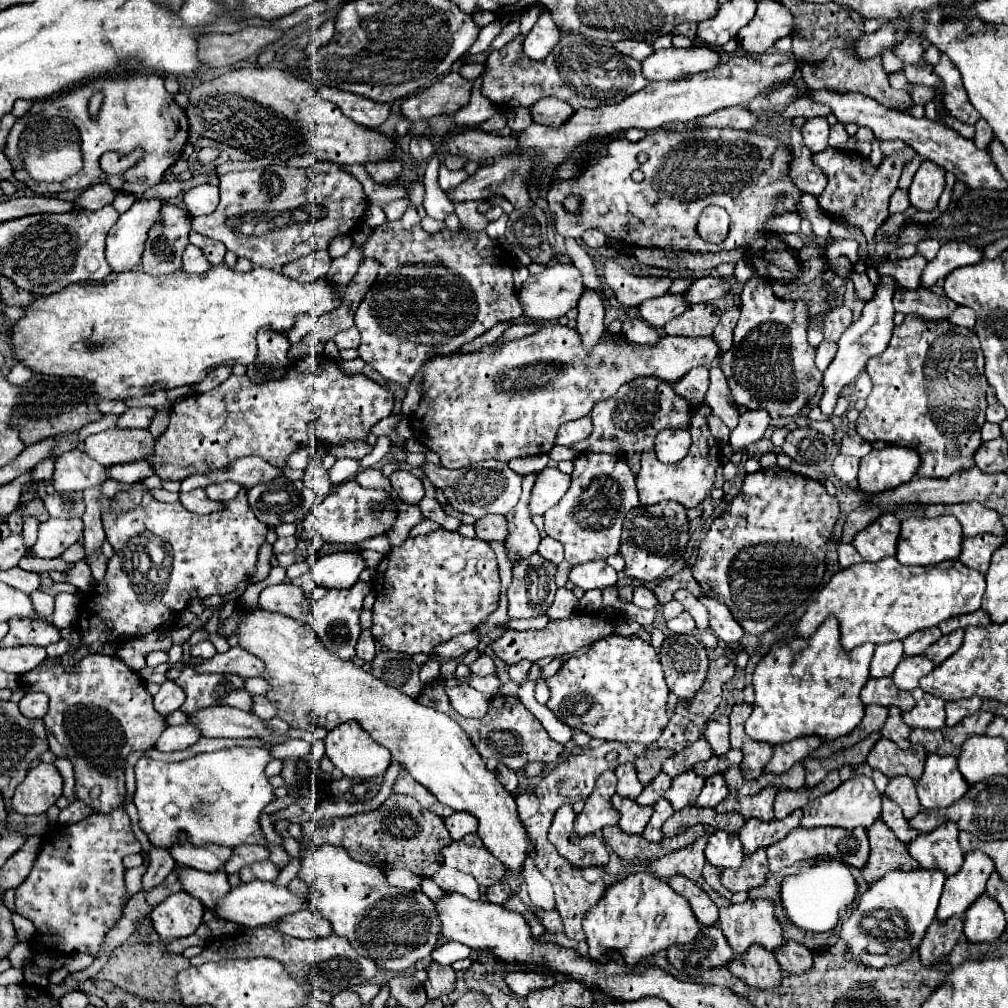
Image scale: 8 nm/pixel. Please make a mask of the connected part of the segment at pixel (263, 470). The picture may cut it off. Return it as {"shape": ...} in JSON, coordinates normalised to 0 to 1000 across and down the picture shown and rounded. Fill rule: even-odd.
{"shape":[[[245,452],[245,454],[237,454],[231,460],[227,460],[221,466],[211,466],[205,470],[191,470],[186,472],[180,478],[180,486],[178,488],[188,488],[191,484],[203,484],[207,480],[215,480],[215,478],[237,478],[241,484],[249,484],[253,480],[261,480],[265,476],[271,476],[273,472],[277,472],[279,466],[265,460],[261,454],[253,454],[253,452]]]}

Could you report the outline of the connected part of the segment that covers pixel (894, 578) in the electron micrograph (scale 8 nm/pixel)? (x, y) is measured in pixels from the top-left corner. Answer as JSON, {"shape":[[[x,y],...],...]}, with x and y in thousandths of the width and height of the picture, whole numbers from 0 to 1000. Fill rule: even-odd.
{"shape":[[[876,554],[872,558],[854,558],[832,565],[822,579],[811,589],[807,599],[797,609],[791,627],[805,631],[816,615],[826,609],[834,621],[834,639],[846,645],[852,639],[878,639],[898,635],[902,629],[930,621],[932,617],[967,607],[973,603],[977,589],[977,571],[959,563],[951,556],[936,556],[928,563],[896,563],[892,556]]]}

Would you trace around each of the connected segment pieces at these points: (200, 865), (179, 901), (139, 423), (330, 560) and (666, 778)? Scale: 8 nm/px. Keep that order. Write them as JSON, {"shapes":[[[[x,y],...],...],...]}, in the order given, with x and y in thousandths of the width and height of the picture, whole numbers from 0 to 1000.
{"shapes":[[[[176,837],[168,845],[176,857],[201,863],[201,865],[221,863],[223,855],[229,849],[229,841],[215,839],[215,837],[207,837],[201,841],[191,841],[191,837]]],[[[180,883],[156,897],[150,905],[150,913],[158,931],[168,933],[188,929],[189,925],[193,925],[199,917],[201,905],[201,897],[184,883]]],[[[128,405],[124,411],[120,411],[116,415],[116,423],[118,425],[148,425],[150,417],[152,417],[154,407],[152,405]]],[[[334,548],[326,552],[318,552],[311,567],[311,577],[314,581],[320,581],[324,585],[328,583],[348,583],[354,575],[358,565],[362,563],[362,558],[358,554],[358,548]]],[[[654,766],[652,772],[650,772],[646,778],[642,778],[640,784],[636,786],[636,790],[630,792],[630,794],[632,794],[636,800],[644,800],[644,798],[648,800],[654,792],[660,790],[660,786],[664,784],[664,780],[666,780],[666,770],[660,768],[660,766]]]]}

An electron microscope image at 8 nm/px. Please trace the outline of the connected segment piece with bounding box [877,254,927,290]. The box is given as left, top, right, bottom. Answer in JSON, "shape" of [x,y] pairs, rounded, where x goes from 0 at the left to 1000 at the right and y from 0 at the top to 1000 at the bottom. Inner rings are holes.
{"shape":[[[908,252],[904,256],[896,256],[896,258],[888,258],[888,260],[876,260],[870,270],[872,272],[882,272],[890,278],[892,284],[896,286],[914,286],[914,274],[916,274],[916,266],[920,264],[920,258],[914,252]]]}

